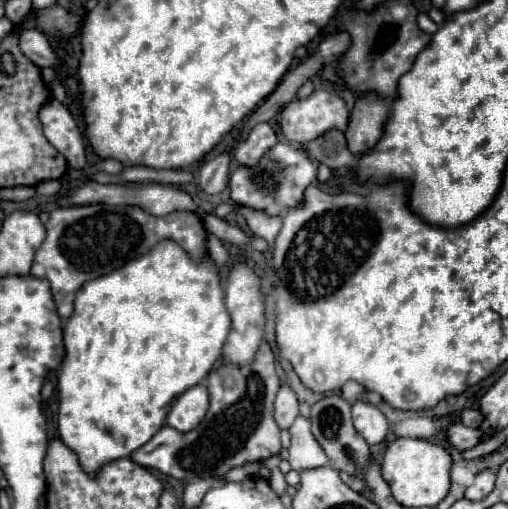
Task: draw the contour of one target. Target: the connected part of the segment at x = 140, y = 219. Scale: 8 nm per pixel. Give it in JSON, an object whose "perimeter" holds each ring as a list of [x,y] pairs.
{"perimeter":[[[78,205],[78,207],[56,207],[50,211],[46,223],[46,239],[36,251],[36,259],[30,275],[46,279],[52,289],[56,311],[62,321],[72,315],[74,295],[82,283],[108,275],[128,263],[146,255],[156,243],[172,239],[176,241],[194,261],[208,257],[206,229],[202,219],[190,211],[174,211],[164,217],[154,217],[142,207],[116,207],[116,205]]]}

